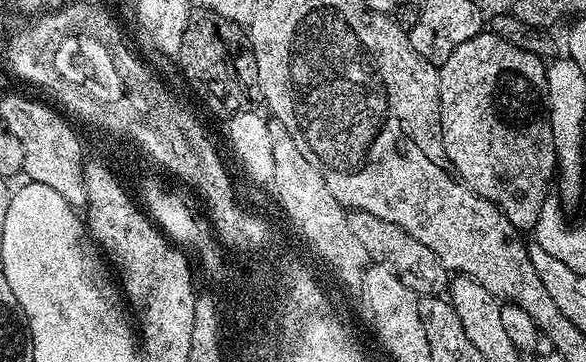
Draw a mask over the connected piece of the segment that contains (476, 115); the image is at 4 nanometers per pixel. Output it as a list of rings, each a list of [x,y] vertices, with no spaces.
[[[482,29],[471,41],[463,41],[463,45],[439,65],[441,132],[447,157],[465,184],[476,195],[496,205],[521,233],[536,228],[545,200],[550,198],[557,170],[557,146],[551,137],[547,105],[546,66],[541,56],[505,41],[489,29]]]

